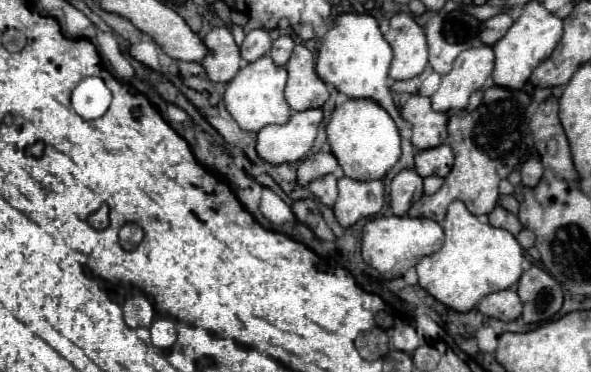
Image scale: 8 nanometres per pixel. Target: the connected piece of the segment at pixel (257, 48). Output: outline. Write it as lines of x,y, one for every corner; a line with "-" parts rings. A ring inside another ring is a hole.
252,29
244,43
240,45
240,53
242,53
242,59
246,61
256,61
260,59
262,55
266,55
272,47
272,39
270,39
270,33
266,29

